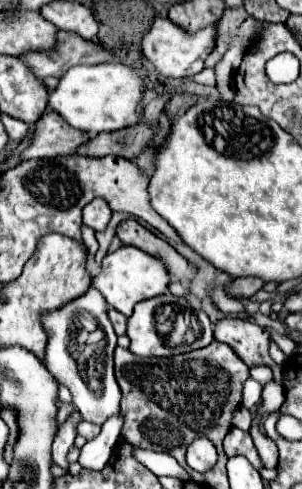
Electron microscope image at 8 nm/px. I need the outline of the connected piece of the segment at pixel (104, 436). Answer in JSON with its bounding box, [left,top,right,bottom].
[78,414,122,472]

